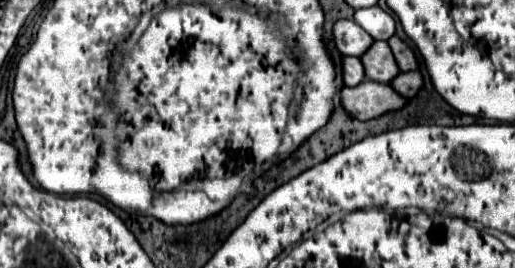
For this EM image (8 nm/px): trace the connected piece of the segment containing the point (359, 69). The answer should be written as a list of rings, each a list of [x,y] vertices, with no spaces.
[[[345,57],[343,59],[343,81],[345,85],[353,87],[359,85],[365,79],[365,71],[363,71],[363,63],[359,57]]]

